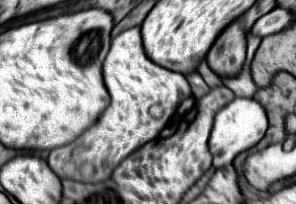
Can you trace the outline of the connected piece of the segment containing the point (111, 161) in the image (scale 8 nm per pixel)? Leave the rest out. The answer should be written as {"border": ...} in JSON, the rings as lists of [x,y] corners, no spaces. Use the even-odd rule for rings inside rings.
{"border":[[[140,27],[126,29],[112,39],[110,53],[104,61],[104,81],[112,101],[104,115],[98,119],[98,123],[84,131],[84,135],[80,135],[74,143],[56,147],[48,155],[48,165],[60,179],[76,179],[90,183],[110,179],[116,165],[120,165],[120,161],[126,159],[128,153],[140,149],[142,145],[160,135],[160,131],[166,127],[166,123],[182,103],[184,93],[190,93],[190,85],[184,75],[160,67],[148,59],[140,37]],[[152,105],[160,105],[164,113],[160,117],[150,115]],[[86,165],[94,167],[94,177],[90,179],[82,175],[82,167]]]}

